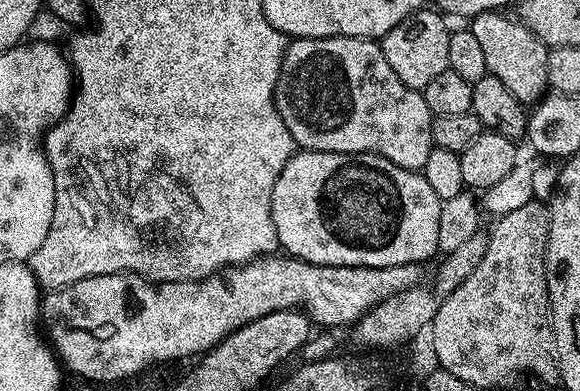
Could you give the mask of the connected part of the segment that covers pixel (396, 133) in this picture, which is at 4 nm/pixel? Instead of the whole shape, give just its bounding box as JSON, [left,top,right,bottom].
[279,38,433,171]

